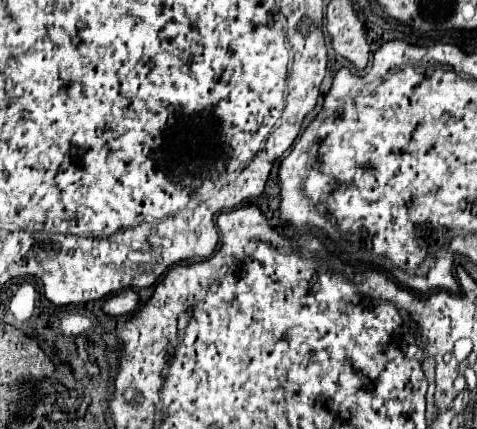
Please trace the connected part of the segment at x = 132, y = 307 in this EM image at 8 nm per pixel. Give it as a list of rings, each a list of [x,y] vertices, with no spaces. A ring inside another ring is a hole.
[[[122,290],[118,292],[118,296],[110,298],[104,302],[104,312],[112,314],[112,316],[122,316],[122,314],[132,314],[140,308],[140,296],[136,290]]]

